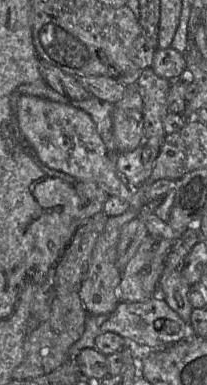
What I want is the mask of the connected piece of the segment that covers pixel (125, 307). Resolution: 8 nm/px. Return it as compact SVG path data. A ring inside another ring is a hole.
M154 296L145 302L119 302L115 310L110 314L91 315L87 314L85 328L82 336L70 348L70 357L75 357L84 348L93 348L95 339L101 332L113 332L120 335L137 350L160 350L174 345L190 334L190 327L182 318L168 305L161 296ZM166 319L179 325L177 333L168 333L158 330L155 326L157 320Z

